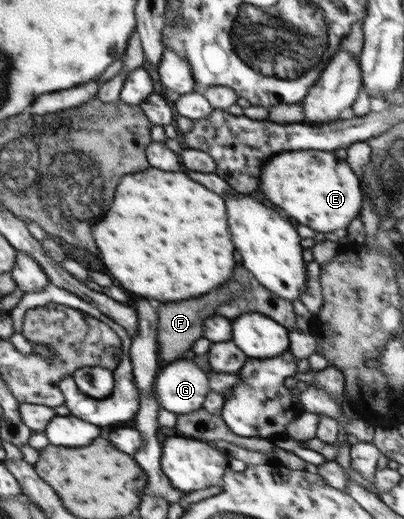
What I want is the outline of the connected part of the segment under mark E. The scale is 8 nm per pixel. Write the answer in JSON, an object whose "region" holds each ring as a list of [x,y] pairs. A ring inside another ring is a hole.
{"region":[[[290,151],[272,157],[262,171],[262,191],[290,217],[322,233],[343,233],[360,209],[360,183],[350,167],[330,151]]]}

